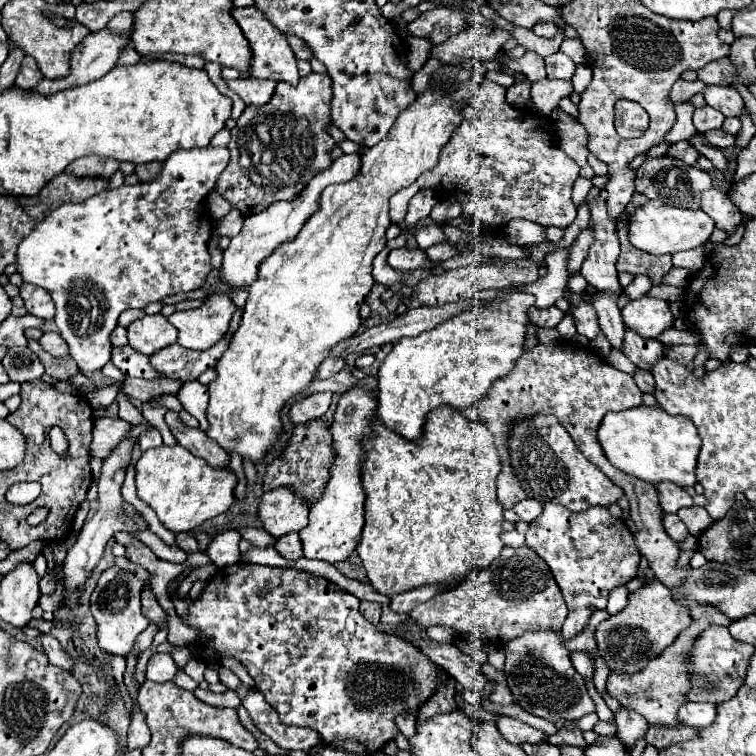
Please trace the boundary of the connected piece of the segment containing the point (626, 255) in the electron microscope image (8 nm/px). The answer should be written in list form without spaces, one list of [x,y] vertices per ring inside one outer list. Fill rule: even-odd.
[[[623,212],[617,218],[617,228],[619,228],[619,240],[621,240],[621,254],[617,258],[617,270],[619,272],[629,272],[633,276],[643,274],[649,276],[649,280],[653,282],[653,286],[663,284],[663,276],[673,268],[671,264],[671,256],[651,256],[647,252],[637,250],[635,246],[629,244],[627,238],[627,212]]]

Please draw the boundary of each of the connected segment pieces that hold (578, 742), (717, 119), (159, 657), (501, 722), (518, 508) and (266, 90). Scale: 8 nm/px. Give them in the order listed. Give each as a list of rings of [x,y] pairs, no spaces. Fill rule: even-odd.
[[[561,728],[557,734],[549,736],[547,738],[549,744],[555,744],[555,746],[561,746],[561,744],[569,744],[569,746],[579,746],[579,748],[587,748],[585,740],[583,740],[583,732],[579,728]]]
[[[703,106],[703,108],[697,108],[695,114],[693,114],[693,126],[697,128],[697,132],[705,134],[709,130],[715,130],[715,128],[721,128],[725,116],[709,106]]]
[[[153,654],[147,662],[145,678],[151,682],[169,682],[177,674],[177,666],[169,654]]]
[[[507,716],[497,718],[497,728],[499,728],[499,732],[503,734],[505,740],[509,740],[509,742],[513,742],[517,746],[525,744],[525,742],[537,744],[537,742],[545,740],[543,732],[539,732],[539,730],[535,730],[535,728],[523,724],[519,720],[515,720],[515,718],[507,718]],[[523,738],[529,738],[529,740],[523,740]]]
[[[531,498],[521,500],[521,502],[517,502],[517,504],[513,506],[513,512],[515,512],[521,520],[525,520],[525,522],[533,522],[533,520],[541,514],[541,510],[543,510],[543,504],[537,502],[537,500],[531,500]]]
[[[237,78],[229,80],[227,86],[239,94],[245,104],[267,104],[275,92],[277,82],[273,80],[257,80],[257,78]]]

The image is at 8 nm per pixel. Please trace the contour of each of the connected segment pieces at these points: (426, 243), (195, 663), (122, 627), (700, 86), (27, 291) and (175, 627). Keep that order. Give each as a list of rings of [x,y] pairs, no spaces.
[[[427,224],[427,226],[417,226],[417,232],[415,232],[415,238],[419,242],[419,248],[425,250],[437,242],[447,242],[441,226],[437,224]]]
[[[189,660],[189,664],[185,666],[185,674],[189,674],[195,682],[203,680],[203,672],[205,672],[205,664],[199,660]]]
[[[111,566],[99,576],[97,586],[91,594],[91,612],[97,622],[99,648],[113,656],[127,656],[133,648],[135,638],[149,626],[149,620],[141,612],[141,584],[143,582],[135,574]]]
[[[677,80],[677,84],[673,84],[673,90],[671,90],[671,100],[673,100],[673,104],[679,104],[679,102],[689,100],[697,92],[703,92],[703,90],[705,90],[705,82],[701,82],[701,80],[695,80],[695,82]]]
[[[23,284],[21,290],[19,290],[19,296],[23,298],[25,308],[31,316],[37,316],[37,318],[43,318],[43,320],[51,320],[55,316],[53,300],[43,288],[33,286],[33,284]]]
[[[171,614],[171,616],[169,616],[167,640],[169,640],[171,644],[175,644],[175,646],[187,646],[189,642],[199,640],[199,632],[187,628],[187,626],[177,618],[177,614]]]

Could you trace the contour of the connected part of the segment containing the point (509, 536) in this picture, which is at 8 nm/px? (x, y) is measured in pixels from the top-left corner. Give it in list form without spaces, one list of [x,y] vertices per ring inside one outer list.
[[[517,530],[501,532],[501,540],[503,540],[503,544],[505,544],[505,546],[513,546],[513,548],[517,548],[517,546],[523,546],[523,544],[525,544],[525,536],[523,536],[521,532],[517,532]]]

